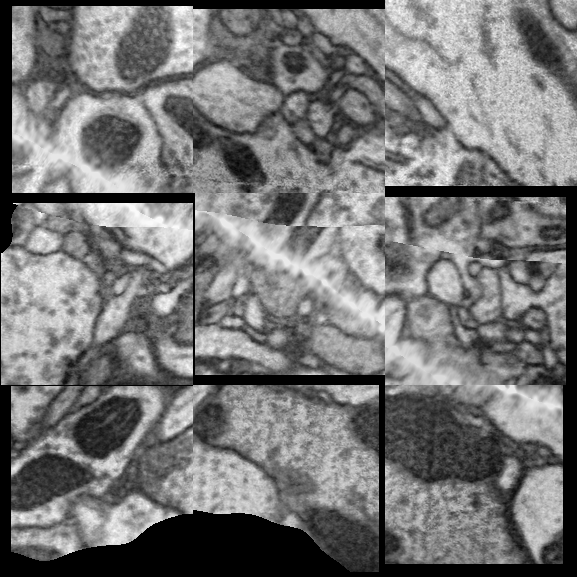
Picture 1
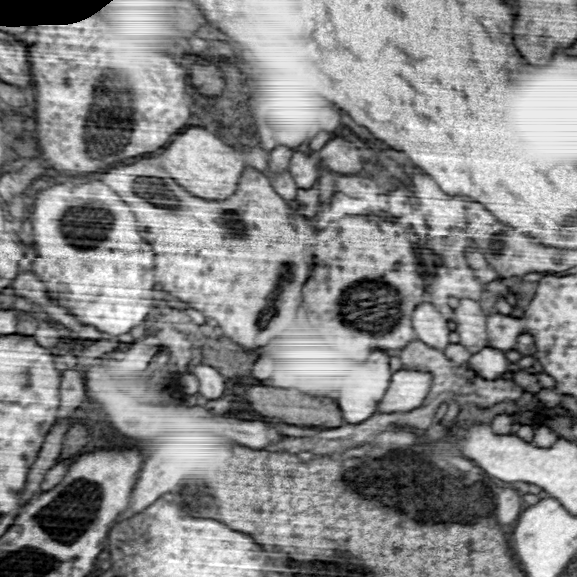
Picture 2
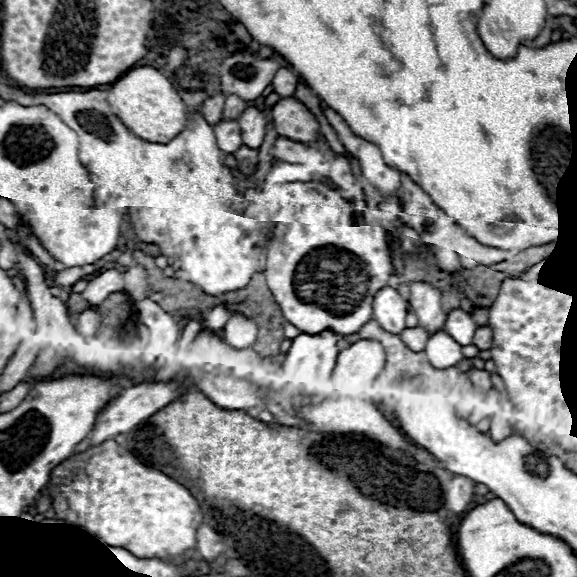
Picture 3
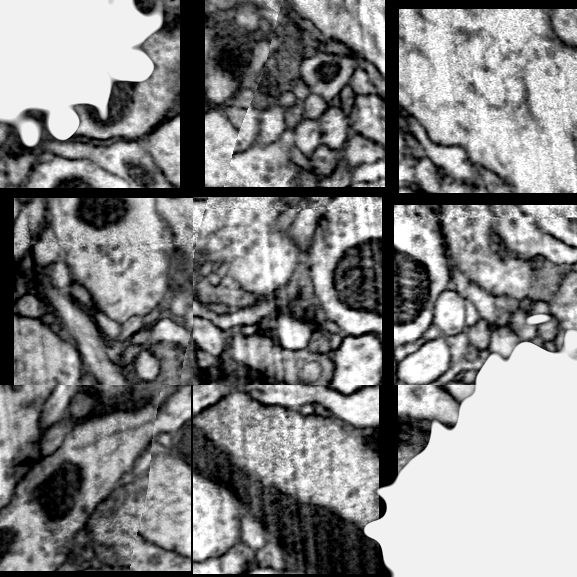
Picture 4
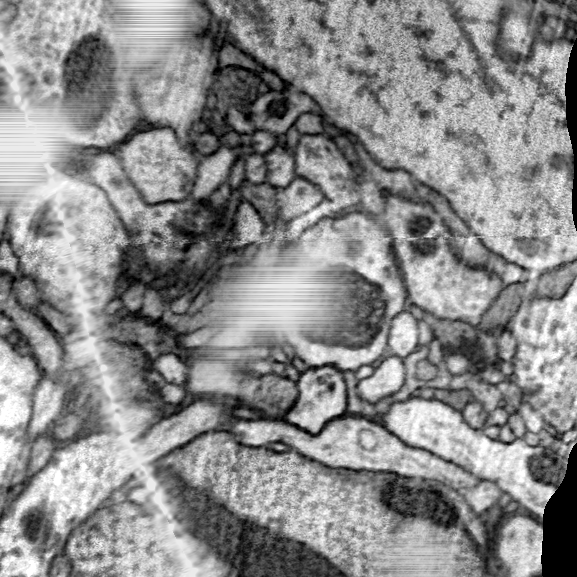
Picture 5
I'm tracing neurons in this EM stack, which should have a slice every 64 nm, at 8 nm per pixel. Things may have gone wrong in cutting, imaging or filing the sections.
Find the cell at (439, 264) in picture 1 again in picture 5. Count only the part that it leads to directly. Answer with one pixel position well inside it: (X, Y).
(404, 340)

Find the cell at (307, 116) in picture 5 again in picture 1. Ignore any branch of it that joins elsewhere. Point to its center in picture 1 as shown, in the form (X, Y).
(355, 65)

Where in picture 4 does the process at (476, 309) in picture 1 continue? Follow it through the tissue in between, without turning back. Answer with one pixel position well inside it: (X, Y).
(484, 301)

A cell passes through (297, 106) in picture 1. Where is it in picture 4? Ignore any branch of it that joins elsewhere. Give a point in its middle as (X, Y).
(314, 106)

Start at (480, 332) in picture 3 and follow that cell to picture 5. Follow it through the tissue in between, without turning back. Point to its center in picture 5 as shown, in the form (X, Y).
(506, 344)

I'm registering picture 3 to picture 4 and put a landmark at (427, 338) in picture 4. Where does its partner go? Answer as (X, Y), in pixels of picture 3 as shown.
(366, 336)

